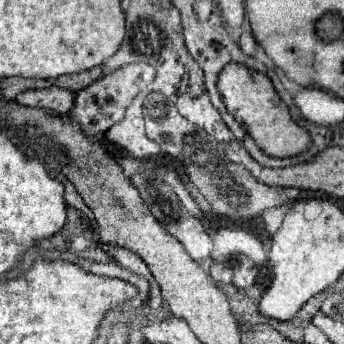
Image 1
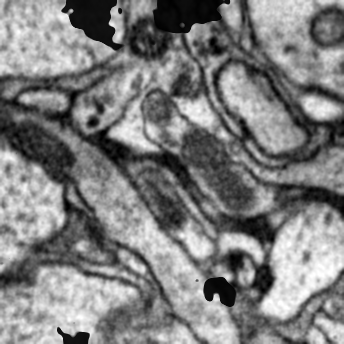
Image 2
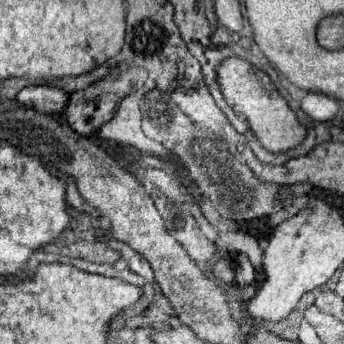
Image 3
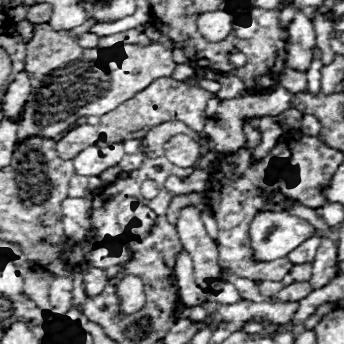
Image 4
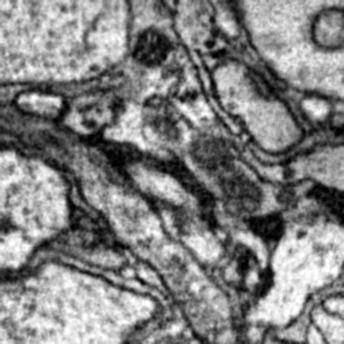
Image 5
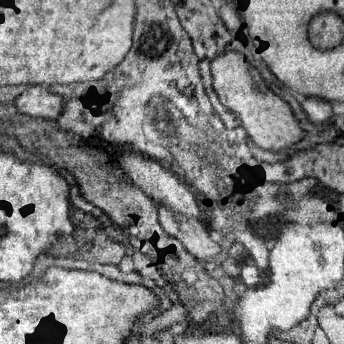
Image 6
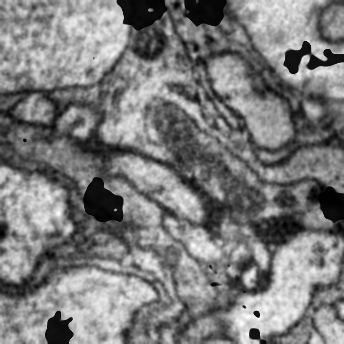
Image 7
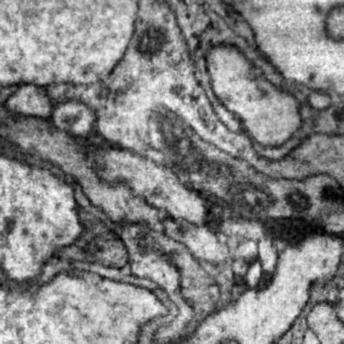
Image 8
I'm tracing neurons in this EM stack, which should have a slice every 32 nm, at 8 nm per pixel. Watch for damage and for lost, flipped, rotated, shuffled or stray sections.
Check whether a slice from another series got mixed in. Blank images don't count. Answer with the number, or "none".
4

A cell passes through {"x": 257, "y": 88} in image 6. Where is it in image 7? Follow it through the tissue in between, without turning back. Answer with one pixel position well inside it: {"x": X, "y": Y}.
{"x": 269, "y": 121}

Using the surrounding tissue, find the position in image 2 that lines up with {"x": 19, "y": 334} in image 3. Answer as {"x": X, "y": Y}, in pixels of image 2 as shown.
{"x": 17, "y": 337}

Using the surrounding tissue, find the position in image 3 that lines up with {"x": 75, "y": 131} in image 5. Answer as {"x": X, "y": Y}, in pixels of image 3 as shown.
{"x": 73, "y": 129}

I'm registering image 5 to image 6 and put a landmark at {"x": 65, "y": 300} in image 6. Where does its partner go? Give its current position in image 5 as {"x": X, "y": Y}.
{"x": 66, "y": 297}

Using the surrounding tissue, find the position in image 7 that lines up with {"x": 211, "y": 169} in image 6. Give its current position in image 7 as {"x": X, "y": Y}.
{"x": 218, "y": 171}

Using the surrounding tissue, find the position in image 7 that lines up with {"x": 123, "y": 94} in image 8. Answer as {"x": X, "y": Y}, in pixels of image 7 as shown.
{"x": 122, "y": 95}

